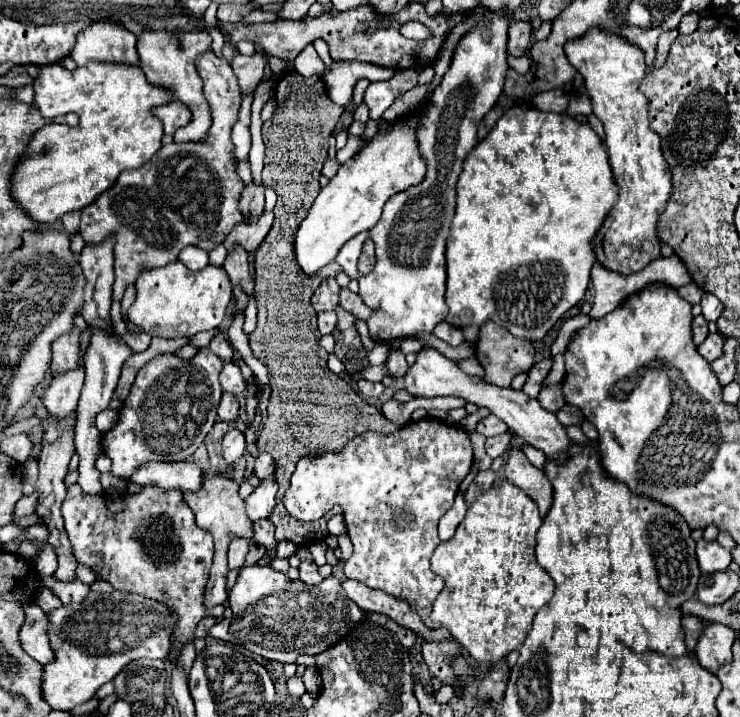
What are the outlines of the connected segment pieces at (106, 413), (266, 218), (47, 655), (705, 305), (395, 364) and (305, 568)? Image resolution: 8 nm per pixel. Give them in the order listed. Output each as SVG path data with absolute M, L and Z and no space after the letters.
M102 410L98 416L96 416L96 428L104 434L106 430L110 430L110 426L114 426L114 422L116 422L116 418L118 418L118 414L114 412L114 410Z
M262 212L262 216L256 222L238 224L232 230L232 234L228 234L228 238L224 240L226 250L232 252L236 246L240 246L246 252L254 252L260 246L260 242L266 238L272 222L274 222L274 214L272 212Z
M34 600L22 602L22 610L26 620L18 632L20 646L36 662L46 664L54 658L54 650L50 650L50 644L46 642L46 614Z
M708 292L702 296L700 306L702 306L702 316L704 316L706 320L710 320L710 322L718 320L718 316L722 314L722 302L720 302L716 296L708 294Z
M394 350L386 362L388 370L394 374L394 376L404 376L406 370L408 370L408 364L406 364L406 356L402 350Z
M302 560L302 564L300 564L298 570L300 570L300 580L302 582L306 582L306 584L318 584L318 582L322 582L318 566L312 560Z

